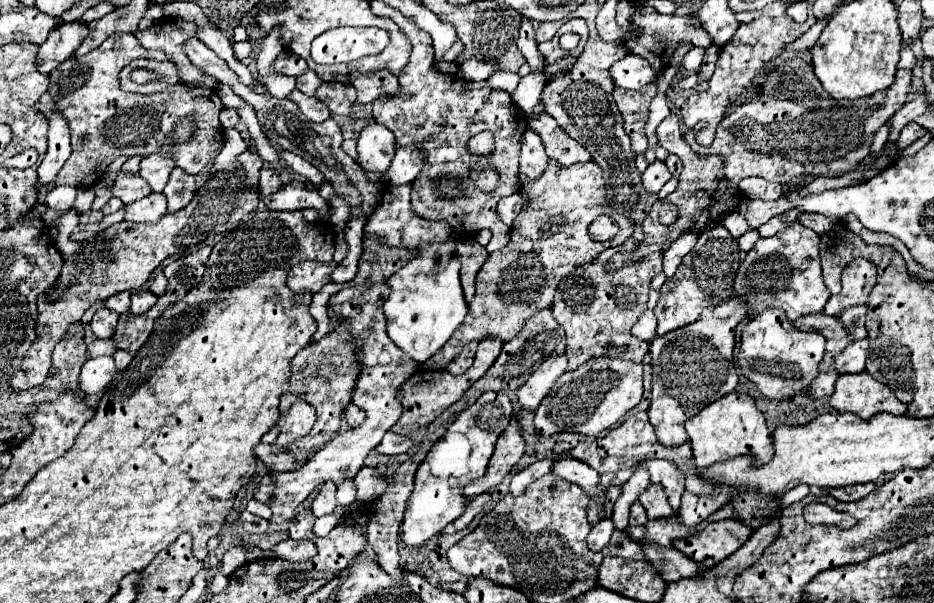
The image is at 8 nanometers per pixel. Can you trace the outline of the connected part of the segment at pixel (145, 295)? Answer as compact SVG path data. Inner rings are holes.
M136 290L132 292L132 306L130 306L130 314L132 316L140 316L144 312L148 312L154 304L156 304L156 296L150 290Z

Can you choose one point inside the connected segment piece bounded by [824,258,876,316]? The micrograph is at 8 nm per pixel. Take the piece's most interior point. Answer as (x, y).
(858, 279)

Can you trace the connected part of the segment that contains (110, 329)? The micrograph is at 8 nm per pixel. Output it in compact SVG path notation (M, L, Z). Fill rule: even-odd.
M100 308L96 314L94 314L94 320L92 320L92 332L96 338L100 340L106 340L106 338L112 338L114 334L114 328L116 328L116 322L118 322L118 314L108 310L108 308Z

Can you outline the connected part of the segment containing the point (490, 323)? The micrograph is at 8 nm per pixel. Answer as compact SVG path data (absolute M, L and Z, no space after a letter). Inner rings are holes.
M550 160L544 176L522 186L520 194L524 206L514 220L510 242L502 250L492 252L482 264L476 276L476 296L462 328L452 334L452 340L448 340L432 360L426 362L428 368L444 368L468 342L482 340L484 336L500 336L508 342L522 330L530 316L552 306L562 276L570 276L578 266L592 262L604 250L602 242L594 242L588 236L588 226L596 216L608 214L620 224L622 232L612 240L612 246L624 244L630 234L634 234L634 224L630 226L630 220L626 220L624 214L614 212L608 204L602 168L592 160L576 164L574 168L558 168L554 160Z

